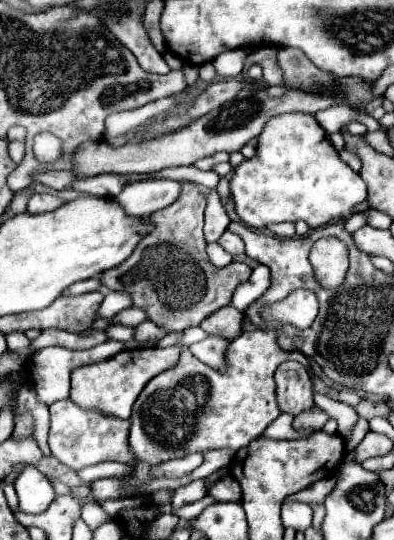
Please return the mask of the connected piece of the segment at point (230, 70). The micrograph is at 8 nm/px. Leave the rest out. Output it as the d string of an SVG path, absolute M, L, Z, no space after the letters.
M245 49L225 51L225 53L221 53L219 57L213 59L213 67L223 77L237 77L243 71L243 59L245 59L245 55L247 55Z

